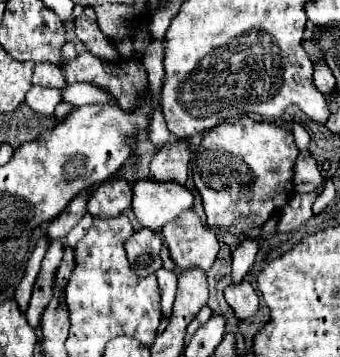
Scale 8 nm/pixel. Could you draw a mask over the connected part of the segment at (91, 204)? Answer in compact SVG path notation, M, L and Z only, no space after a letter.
M126 180L102 182L86 202L86 210L96 218L120 216L132 200L132 188Z

